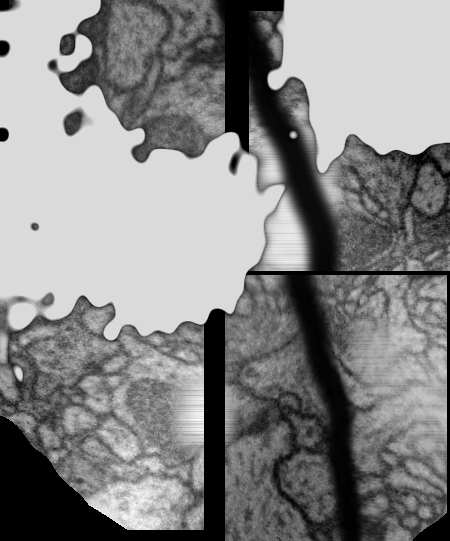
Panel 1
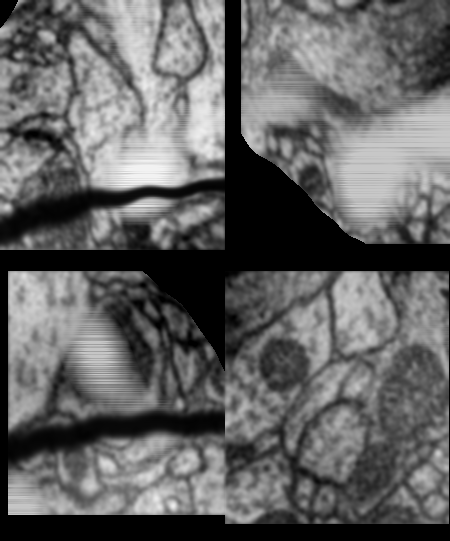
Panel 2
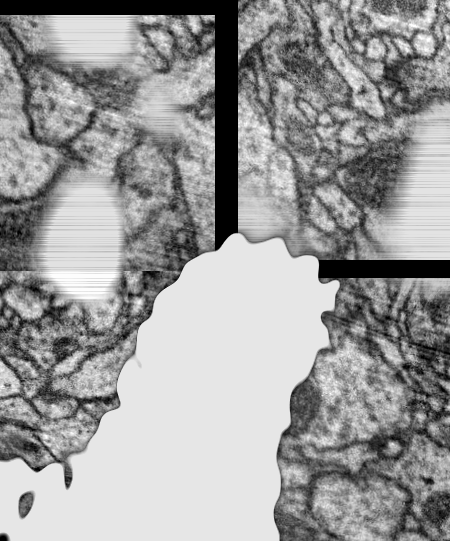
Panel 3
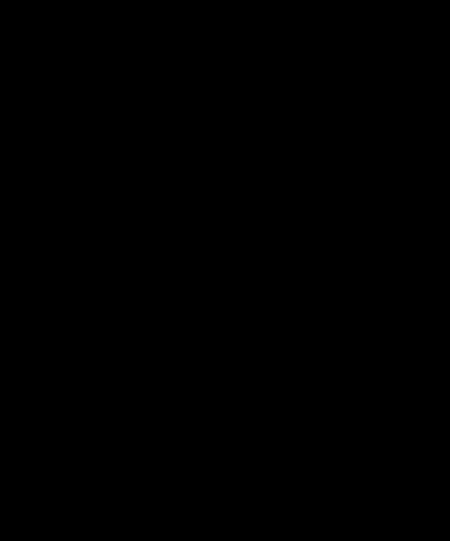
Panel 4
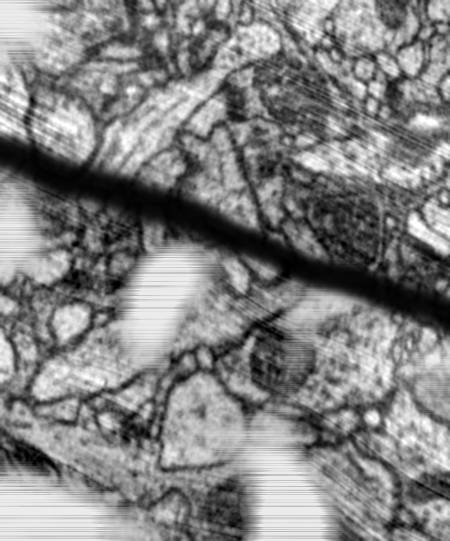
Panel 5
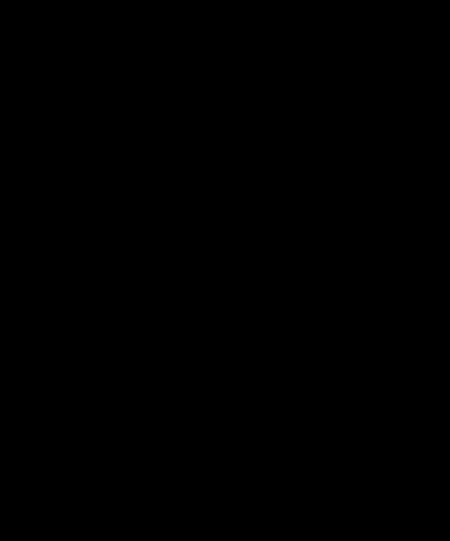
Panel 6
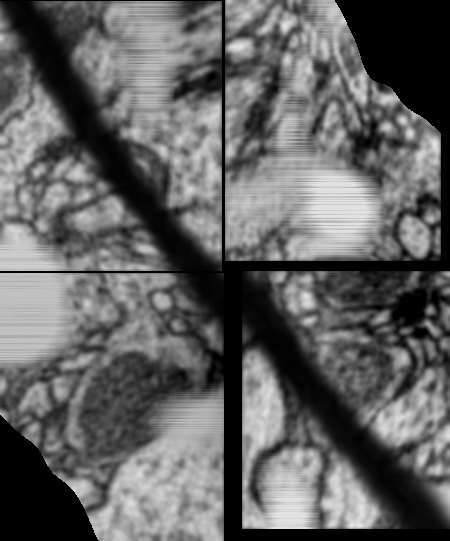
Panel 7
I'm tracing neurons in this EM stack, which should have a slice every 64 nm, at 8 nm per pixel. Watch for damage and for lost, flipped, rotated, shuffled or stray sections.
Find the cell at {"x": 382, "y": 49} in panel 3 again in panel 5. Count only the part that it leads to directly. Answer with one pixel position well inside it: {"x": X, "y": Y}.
{"x": 363, "y": 68}

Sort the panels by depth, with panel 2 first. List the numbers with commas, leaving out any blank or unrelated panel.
2, 7, 1, 3, 5

